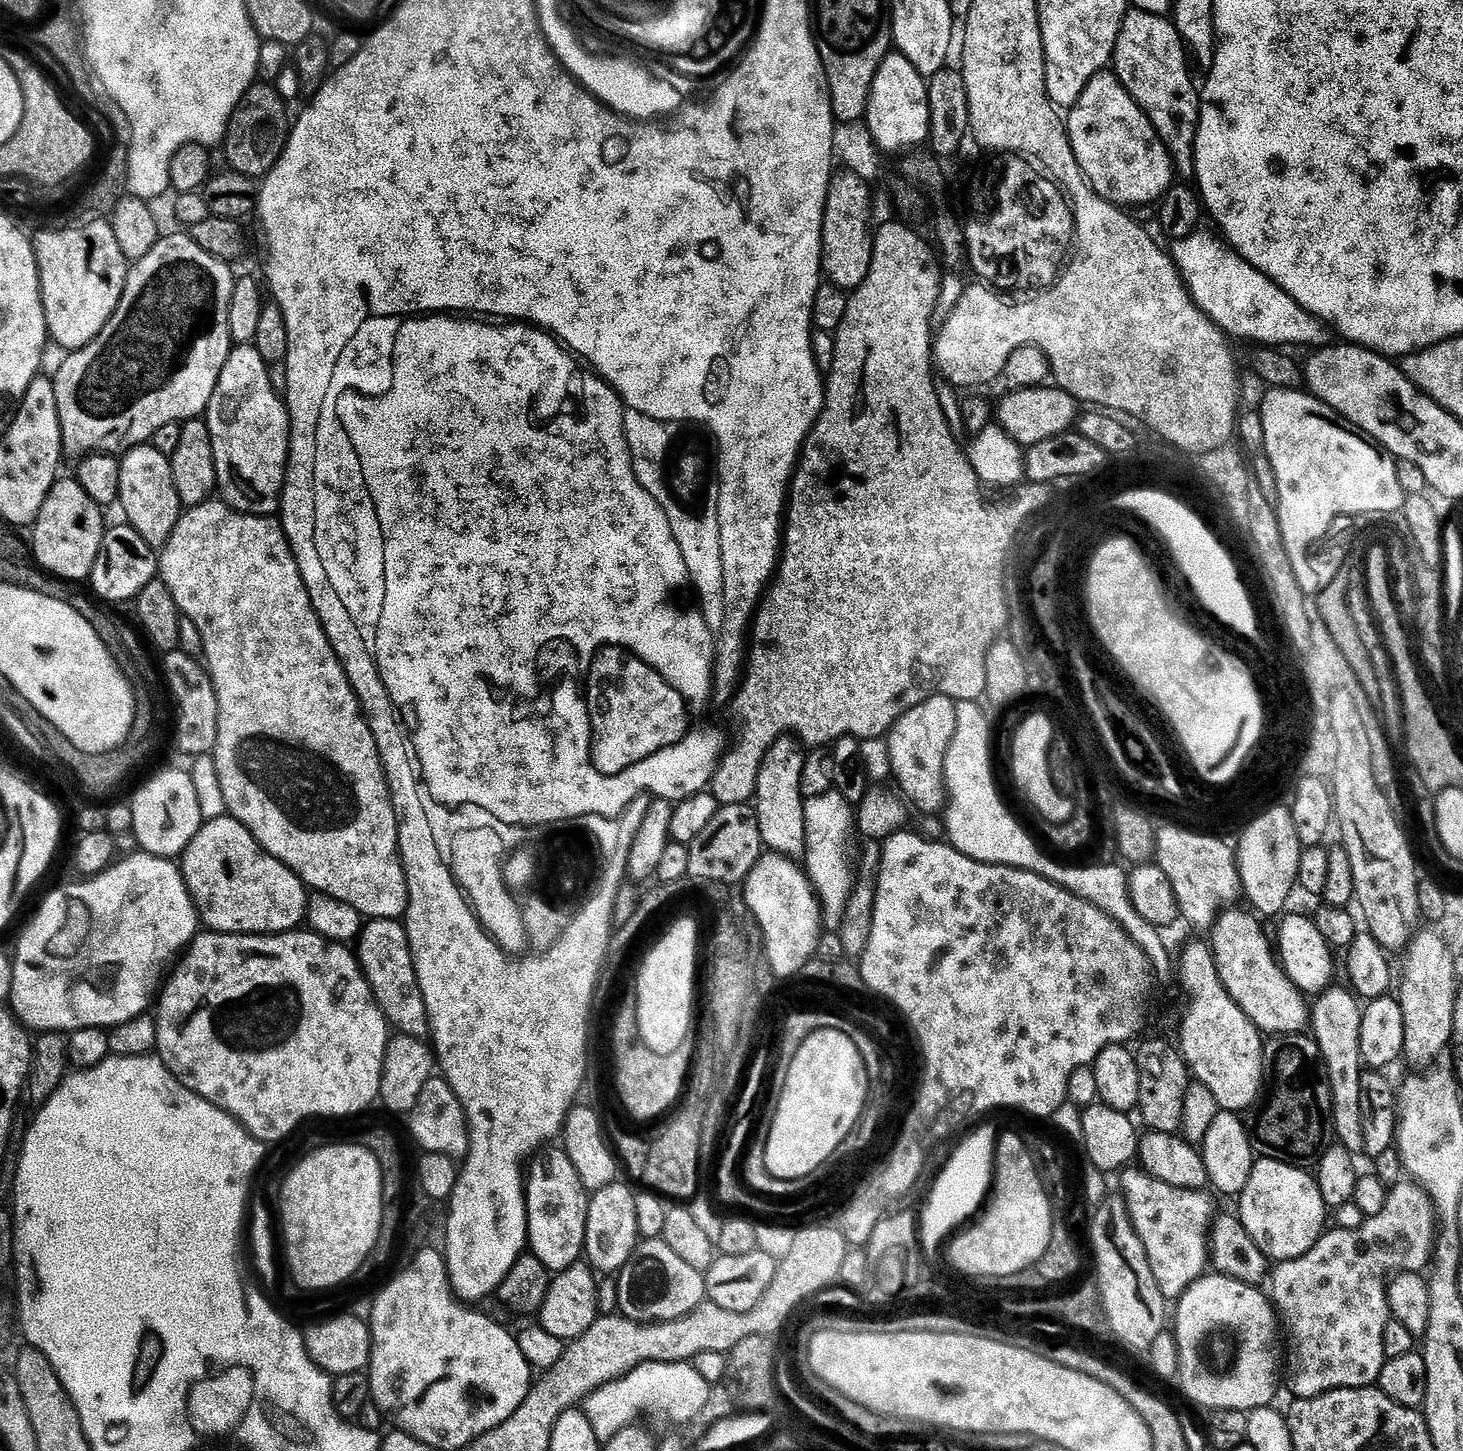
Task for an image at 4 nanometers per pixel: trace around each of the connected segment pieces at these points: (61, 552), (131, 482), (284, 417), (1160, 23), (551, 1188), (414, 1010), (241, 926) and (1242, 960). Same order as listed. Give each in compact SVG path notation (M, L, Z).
M57 479L46 502L42 502L35 524L31 525L30 552L45 572L69 582L87 581L104 541L106 523L100 513L103 512L101 505L96 504L86 490L82 490L79 480L64 479Z
M151 443L140 445L123 453L120 460L120 499L119 507L124 507L123 519L131 528L138 530L151 548L162 550L172 537L174 526L182 515L182 505L178 490L174 490L172 462Z
M242 344L233 347L232 353L226 358L226 366L222 366L222 374L218 378L218 386L214 386L214 394L208 403L206 423L210 430L210 442L214 446L214 466L216 467L216 487L225 504L235 508L237 512L245 512L248 516L271 516L275 517L282 508L284 494L284 479L288 473L288 447L290 446L290 418L288 417L288 405L282 397L274 392L270 384L269 365L258 354L258 350L252 344Z
M1140 8L1129 10L1124 15L1118 42L1112 49L1111 67L1124 89L1138 102L1140 109L1146 114L1152 112L1151 123L1156 120L1156 112L1164 112L1164 104L1188 104L1188 108L1192 108L1188 116L1172 112L1172 116L1176 116L1172 124L1192 124L1192 132L1188 132L1188 148L1195 152L1202 92L1199 87L1196 89L1196 84L1192 81L1190 52L1175 23L1168 16L1150 14Z
M549 1147L531 1161L526 1172L526 1199L527 1247L531 1255L541 1260L553 1274L577 1263L584 1256L590 1193L582 1186L582 1178L578 1178L578 1170L574 1170L574 1162L570 1162L563 1147Z
M374 920L365 923L358 941L358 959L361 968L364 969L364 973L368 975L368 981L372 986L372 993L375 994L376 1001L384 1009L384 1017L388 1019L389 1025L397 1033L424 1040L430 1032L428 1015L426 1014L426 1002L420 993L418 974L414 970L414 958L408 941L408 931L404 929L403 923L400 920Z
M233 816L205 820L194 834L182 857L182 871L188 892L205 929L235 936L266 936L277 932L294 932L308 915L309 889L278 858L266 852L259 842Z
M1228 910L1211 929L1210 947L1220 971L1224 989L1242 1011L1249 1016L1261 1033L1281 1036L1300 1034L1310 1024L1310 1004L1284 971L1284 965L1274 955L1274 944L1268 941L1264 928L1251 911Z

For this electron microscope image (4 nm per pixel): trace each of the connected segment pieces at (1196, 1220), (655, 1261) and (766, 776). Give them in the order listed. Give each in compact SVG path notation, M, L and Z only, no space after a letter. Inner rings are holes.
M1188 1196L1188 1212L1148 1212L1148 1216L1172 1216L1172 1220L1160 1220L1160 1224L1156 1224L1156 1220L1152 1220L1152 1224L1140 1224L1140 1228L1144 1228L1144 1237L1140 1240L1146 1246L1150 1270L1154 1270L1158 1290L1162 1290L1165 1300L1179 1300L1190 1286L1194 1286L1194 1282L1209 1271L1209 1233L1217 1212L1218 1208L1208 1208L1200 1196L1196 1196L1196 1200Z
M663 1238L658 1240L641 1239L636 1245L632 1261L627 1264L620 1273L616 1284L616 1300L620 1303L619 1315L626 1319L656 1318L666 1316L666 1322L674 1322L678 1318L690 1315L699 1304L705 1303L706 1289L704 1286L705 1273L694 1270L694 1266L682 1262L674 1250ZM650 1280L656 1280L658 1288L664 1288L664 1294L656 1294L654 1300L650 1300Z
M783 738L777 741L764 758L764 764L757 775L754 797L754 807L761 830L763 847L789 858L795 857L797 855L795 852L801 851L806 842L803 750L805 751L799 739Z

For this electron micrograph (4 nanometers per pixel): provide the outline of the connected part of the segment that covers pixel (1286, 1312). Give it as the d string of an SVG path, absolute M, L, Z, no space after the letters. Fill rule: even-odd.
M1415 1182L1400 1184L1395 1189L1389 1191L1386 1206L1382 1206L1382 1214L1374 1214L1363 1221L1361 1228L1336 1228L1325 1231L1324 1235L1305 1256L1298 1257L1297 1260L1282 1260L1275 1265L1270 1276L1270 1299L1278 1313L1279 1319L1288 1327L1288 1336L1292 1339L1292 1396L1309 1400L1315 1396L1321 1396L1323 1392L1333 1392L1336 1388L1371 1388L1377 1383L1384 1369L1384 1339L1386 1338L1386 1326L1390 1319L1388 1307L1388 1285L1390 1283L1388 1268L1400 1268L1404 1274L1420 1274L1429 1267L1436 1237L1438 1235L1438 1217L1436 1207L1428 1197L1428 1191L1421 1188Z

